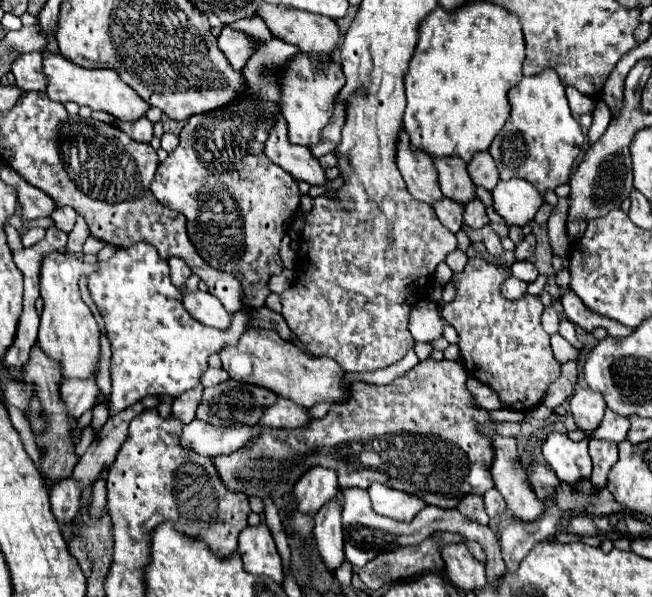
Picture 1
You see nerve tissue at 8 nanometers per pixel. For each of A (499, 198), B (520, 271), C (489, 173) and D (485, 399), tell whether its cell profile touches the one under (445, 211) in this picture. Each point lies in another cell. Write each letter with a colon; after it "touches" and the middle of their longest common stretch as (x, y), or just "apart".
A: apart
B: apart
C: apart
D: apart

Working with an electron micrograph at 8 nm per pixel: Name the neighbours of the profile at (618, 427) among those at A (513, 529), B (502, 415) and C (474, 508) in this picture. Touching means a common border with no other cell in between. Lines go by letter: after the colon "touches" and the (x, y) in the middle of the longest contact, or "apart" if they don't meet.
A: apart
B: apart
C: apart

